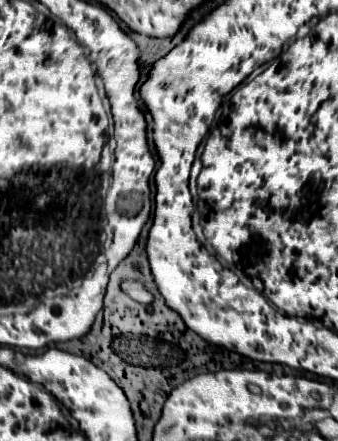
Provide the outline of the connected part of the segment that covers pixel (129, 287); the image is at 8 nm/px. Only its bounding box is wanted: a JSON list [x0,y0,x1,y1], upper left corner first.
[121,279,153,305]

